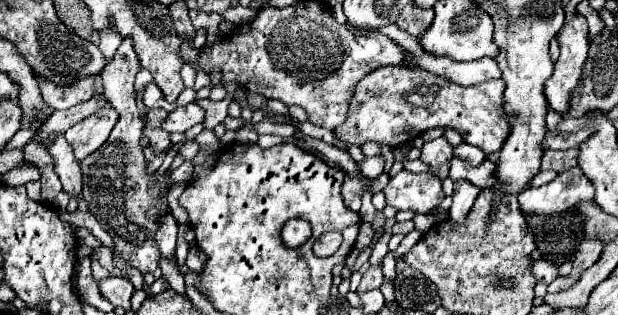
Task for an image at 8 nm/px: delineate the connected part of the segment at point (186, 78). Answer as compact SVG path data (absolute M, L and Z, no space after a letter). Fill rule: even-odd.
M190 63L183 64L181 68L181 78L186 88L193 88L197 71Z

